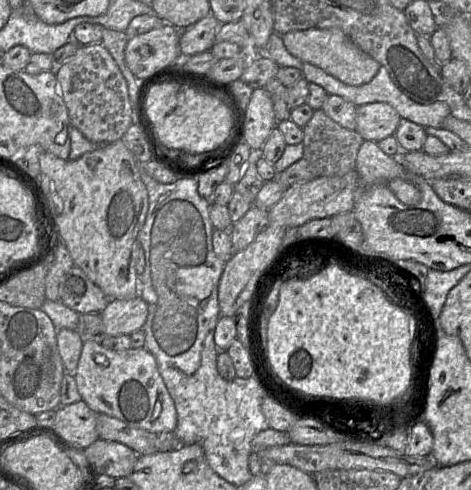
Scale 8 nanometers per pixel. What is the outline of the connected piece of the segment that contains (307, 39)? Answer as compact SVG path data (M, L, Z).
M310 28L307 30L291 31L281 35L281 38L291 55L303 63L307 62L319 67L350 86L359 86L370 82L381 66L370 55L357 47L339 28Z

